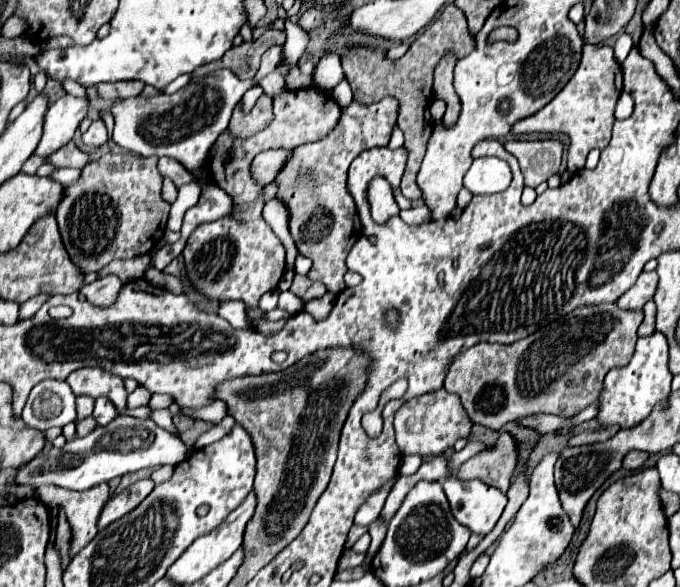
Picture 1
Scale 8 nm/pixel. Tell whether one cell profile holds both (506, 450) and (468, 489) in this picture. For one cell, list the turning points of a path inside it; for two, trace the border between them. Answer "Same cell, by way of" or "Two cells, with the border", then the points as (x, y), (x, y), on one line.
Two cells, with the border (453, 473), (460, 480), (482, 480), (482, 482), (495, 486), (500, 492), (506, 494)

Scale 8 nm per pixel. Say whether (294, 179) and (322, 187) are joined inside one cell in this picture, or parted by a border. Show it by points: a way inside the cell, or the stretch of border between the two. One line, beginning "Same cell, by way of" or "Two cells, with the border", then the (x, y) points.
Same cell, by way of (308, 190)

